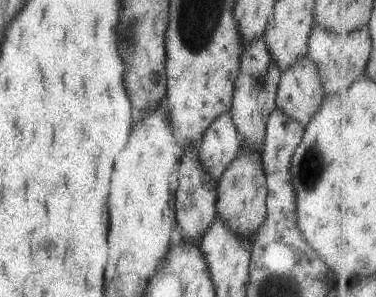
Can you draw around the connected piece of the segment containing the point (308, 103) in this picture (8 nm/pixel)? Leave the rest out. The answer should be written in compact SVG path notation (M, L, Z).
M306 53L281 73L276 108L306 127L325 95L318 67Z

